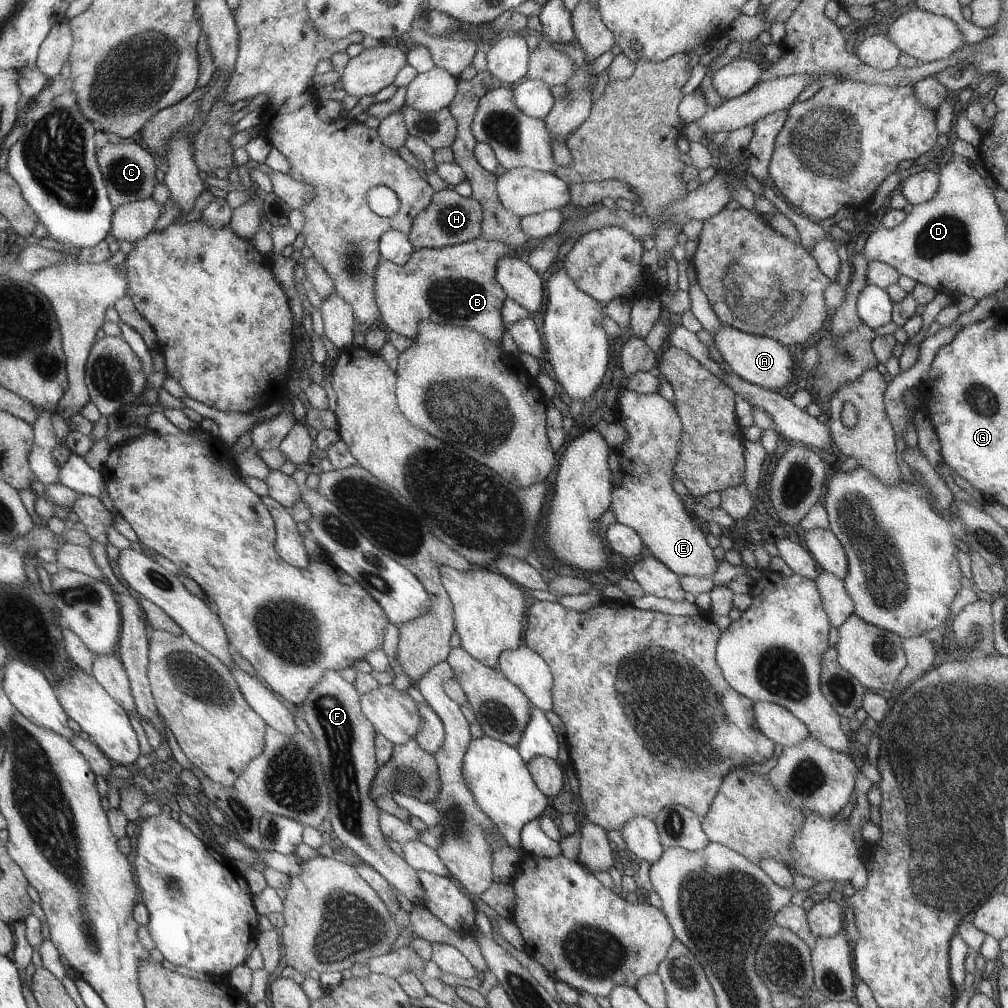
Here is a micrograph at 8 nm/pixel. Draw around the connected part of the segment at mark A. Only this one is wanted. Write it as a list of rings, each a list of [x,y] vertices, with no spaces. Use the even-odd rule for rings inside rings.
[[[723,325],[717,334],[714,335],[714,345],[721,353],[723,361],[729,364],[731,373],[741,377],[747,382],[756,384],[764,389],[779,391],[781,386],[789,384],[794,380],[793,358],[785,345],[772,338],[759,338],[757,335],[750,335]]]

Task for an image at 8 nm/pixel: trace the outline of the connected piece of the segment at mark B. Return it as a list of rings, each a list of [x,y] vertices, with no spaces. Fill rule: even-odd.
[[[477,237],[476,239],[458,245],[441,247],[440,249],[414,249],[412,255],[409,257],[409,262],[407,264],[404,264],[403,266],[388,261],[387,259],[382,259],[382,261],[380,262],[380,266],[377,267],[376,270],[376,299],[380,306],[381,319],[383,320],[387,328],[389,328],[391,331],[397,332],[403,336],[407,336],[407,338],[412,338],[416,335],[417,324],[419,324],[419,322],[429,321],[434,322],[435,324],[471,329],[474,330],[478,335],[484,336],[489,340],[499,341],[502,333],[505,331],[505,326],[501,322],[499,310],[501,310],[501,304],[503,304],[503,300],[505,300],[507,294],[505,294],[504,289],[501,288],[501,285],[496,280],[496,264],[499,263],[499,260],[505,257],[523,258],[523,256],[527,256],[530,249],[536,246],[535,244],[537,244],[537,240],[543,239],[528,238],[528,242],[525,245],[522,245],[521,249],[514,249],[512,245],[506,245],[504,242],[501,241],[486,241],[485,239]]]

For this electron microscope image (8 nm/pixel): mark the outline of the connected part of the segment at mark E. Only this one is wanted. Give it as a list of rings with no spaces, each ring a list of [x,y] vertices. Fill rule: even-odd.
[[[622,388],[616,401],[614,416],[615,421],[620,423],[628,434],[620,449],[616,450],[614,462],[618,483],[611,492],[610,508],[614,512],[616,522],[632,528],[640,536],[650,555],[660,560],[678,577],[685,575],[711,577],[719,561],[713,556],[711,548],[705,541],[705,535],[689,518],[681,498],[671,485],[671,480],[676,476],[673,465],[680,452],[681,424],[676,408],[659,393],[646,395]]]

